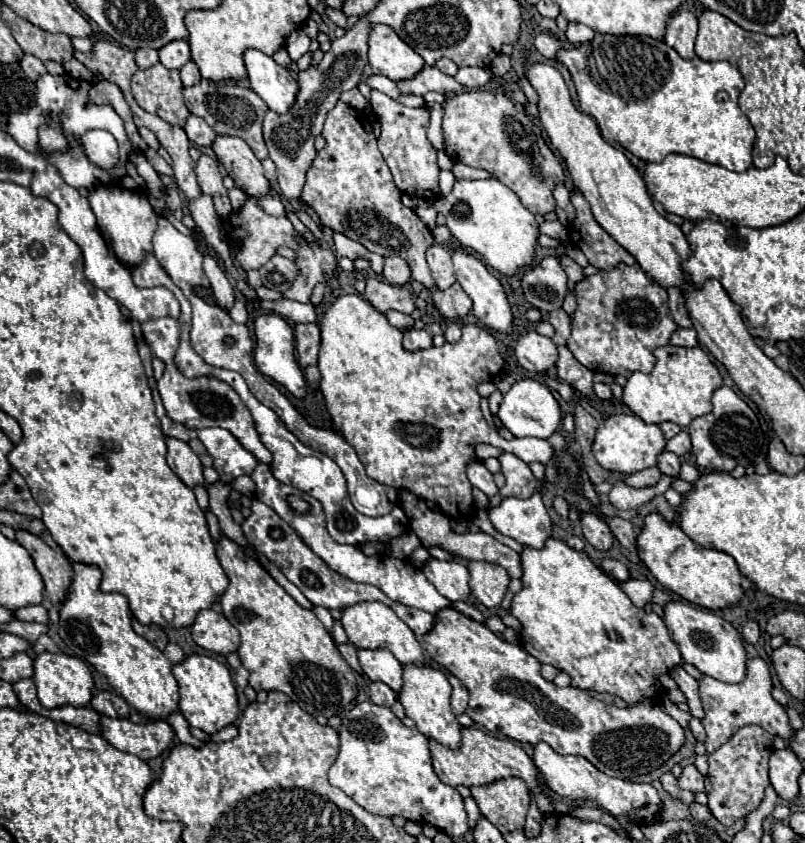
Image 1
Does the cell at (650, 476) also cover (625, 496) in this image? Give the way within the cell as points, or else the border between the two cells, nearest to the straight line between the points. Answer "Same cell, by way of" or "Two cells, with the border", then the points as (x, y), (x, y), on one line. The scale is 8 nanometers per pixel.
Two cells, with the border (622, 482), (625, 482), (625, 485), (629, 487), (640, 489), (656, 485), (662, 475)

